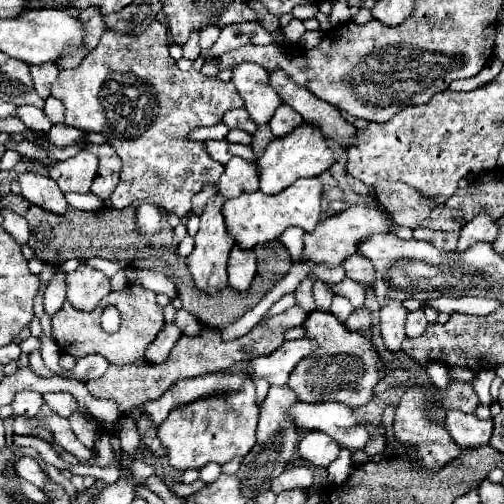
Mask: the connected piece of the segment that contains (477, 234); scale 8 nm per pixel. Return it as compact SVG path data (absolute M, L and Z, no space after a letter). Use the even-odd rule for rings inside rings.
M478 214L472 222L468 222L462 232L460 232L460 240L458 240L458 252L468 250L470 246L474 246L474 242L494 242L498 234L498 224L490 218L490 214Z

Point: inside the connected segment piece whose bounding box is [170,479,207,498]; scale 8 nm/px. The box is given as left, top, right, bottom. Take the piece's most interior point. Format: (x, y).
(182, 490)

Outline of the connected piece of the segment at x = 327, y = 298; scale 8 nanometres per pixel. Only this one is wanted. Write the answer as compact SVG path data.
M318 280L318 282L314 282L312 294L314 294L314 298L316 298L316 306L318 306L318 310L328 312L328 310L330 310L330 304L332 304L332 298L334 298L332 290L330 290L324 282Z

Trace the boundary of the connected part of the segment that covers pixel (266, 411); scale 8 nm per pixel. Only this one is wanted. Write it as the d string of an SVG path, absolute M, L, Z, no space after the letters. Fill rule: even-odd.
M270 386L270 392L260 408L260 422L258 422L258 442L256 446L250 450L250 454L244 456L240 470L236 472L238 480L240 480L240 492L246 498L256 498L260 492L270 490L270 482L280 476L286 466L290 464L296 446L300 442L300 438L304 436L304 432L300 432L298 428L294 428L294 424L286 418L286 410L296 402L294 392L286 386Z

